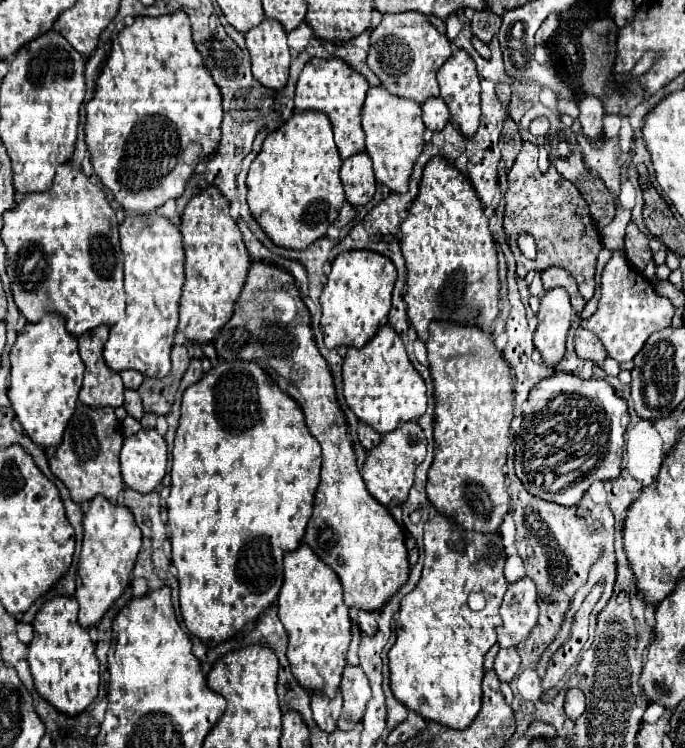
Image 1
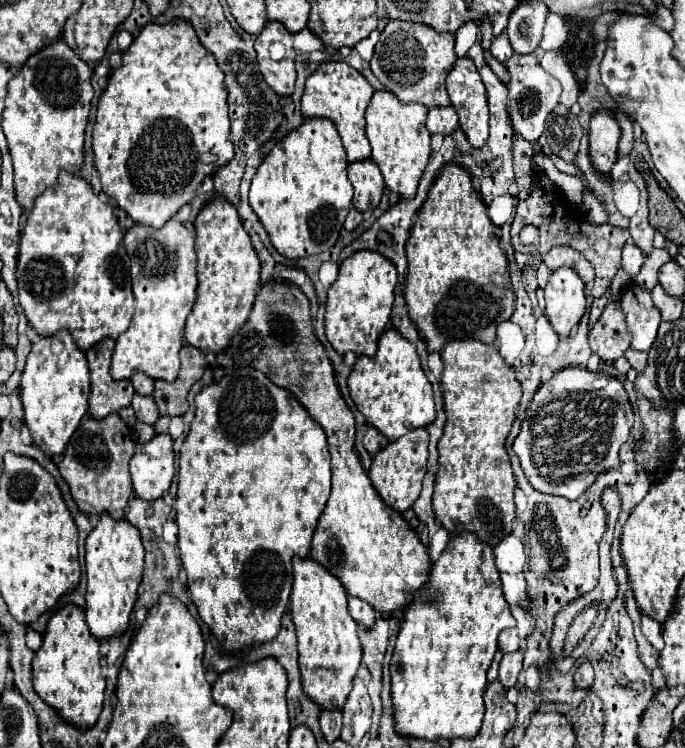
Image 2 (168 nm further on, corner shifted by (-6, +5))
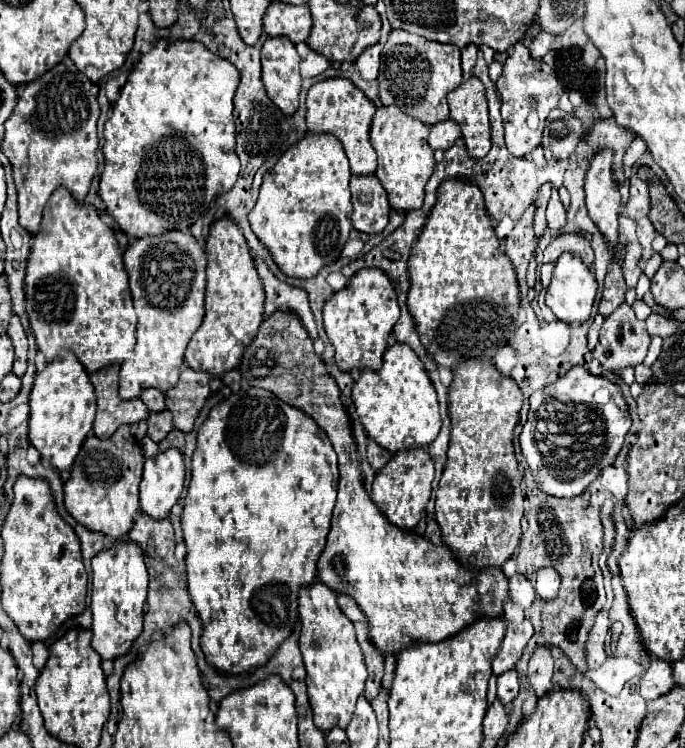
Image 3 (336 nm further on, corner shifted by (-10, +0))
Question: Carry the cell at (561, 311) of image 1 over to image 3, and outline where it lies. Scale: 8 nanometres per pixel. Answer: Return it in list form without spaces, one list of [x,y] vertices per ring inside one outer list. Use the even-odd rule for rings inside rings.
[[[562,253],[556,261],[554,273],[552,273],[552,281],[548,285],[548,293],[546,293],[546,305],[552,309],[552,313],[564,321],[564,323],[584,323],[590,317],[592,305],[594,305],[594,297],[596,297],[596,289],[598,283],[594,279],[594,271],[590,267],[584,265],[584,261],[574,255],[574,253]]]

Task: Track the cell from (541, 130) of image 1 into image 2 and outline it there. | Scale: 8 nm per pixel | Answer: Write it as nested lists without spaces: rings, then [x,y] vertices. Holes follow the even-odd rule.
[[[514,54],[506,62],[506,68],[512,74],[510,82],[506,84],[506,88],[510,92],[508,94],[508,102],[512,106],[510,108],[512,128],[514,128],[514,132],[518,132],[528,142],[538,140],[538,136],[544,132],[544,122],[546,122],[548,114],[558,106],[558,98],[560,98],[560,92],[562,92],[560,82],[554,76],[550,76],[548,72],[542,70],[542,66],[538,64],[536,54],[526,54],[526,56]]]

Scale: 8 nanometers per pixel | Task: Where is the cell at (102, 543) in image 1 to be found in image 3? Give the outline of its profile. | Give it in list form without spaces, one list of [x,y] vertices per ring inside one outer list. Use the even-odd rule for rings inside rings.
[[[124,541],[102,551],[92,559],[92,647],[106,661],[122,657],[130,651],[136,637],[142,633],[142,615],[148,589],[148,571],[144,553],[134,543]]]

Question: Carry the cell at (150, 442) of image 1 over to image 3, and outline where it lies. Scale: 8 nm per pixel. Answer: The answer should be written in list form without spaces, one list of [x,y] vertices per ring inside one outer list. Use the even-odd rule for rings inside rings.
[[[168,449],[164,453],[158,453],[152,459],[146,459],[144,463],[144,477],[140,483],[140,509],[142,513],[150,515],[152,519],[166,519],[170,515],[170,509],[178,503],[186,479],[186,467],[182,453],[178,449]]]

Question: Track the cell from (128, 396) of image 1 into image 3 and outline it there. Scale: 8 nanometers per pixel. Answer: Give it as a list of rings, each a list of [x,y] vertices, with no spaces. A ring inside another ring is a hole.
[[[170,411],[150,413],[150,417],[148,417],[148,435],[154,443],[160,443],[172,429],[174,429],[174,425],[172,425]]]

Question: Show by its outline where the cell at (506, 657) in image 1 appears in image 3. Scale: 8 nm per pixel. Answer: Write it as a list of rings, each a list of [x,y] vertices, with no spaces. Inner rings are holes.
[[[512,669],[512,671],[506,671],[504,675],[498,677],[498,699],[506,705],[516,695],[518,695],[518,673]]]

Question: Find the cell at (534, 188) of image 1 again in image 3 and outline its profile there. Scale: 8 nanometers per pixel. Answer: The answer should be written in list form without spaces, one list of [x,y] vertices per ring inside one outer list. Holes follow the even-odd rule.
[[[612,259],[612,267],[604,281],[604,295],[598,307],[600,315],[608,317],[616,307],[620,307],[624,303],[624,293],[626,293],[626,283],[622,277],[622,261],[618,263],[616,259]]]

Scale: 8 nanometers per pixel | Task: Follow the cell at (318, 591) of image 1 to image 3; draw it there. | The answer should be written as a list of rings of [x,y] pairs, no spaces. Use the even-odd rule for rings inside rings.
[[[324,583],[302,587],[298,613],[302,623],[300,651],[306,665],[308,699],[314,711],[314,723],[322,731],[330,731],[330,727],[346,729],[354,715],[354,705],[364,693],[364,683],[368,679],[364,657],[354,635],[354,625],[350,619],[346,619],[346,615],[342,615],[336,603],[336,593]]]

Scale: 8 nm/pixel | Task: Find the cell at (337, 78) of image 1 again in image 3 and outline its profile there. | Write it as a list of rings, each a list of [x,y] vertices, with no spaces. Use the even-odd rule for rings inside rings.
[[[326,79],[310,87],[306,97],[306,107],[308,107],[308,113],[306,113],[308,131],[334,135],[342,143],[350,159],[352,175],[374,175],[378,163],[368,137],[368,129],[376,111],[374,103],[370,103],[366,95],[358,91],[350,79]]]

